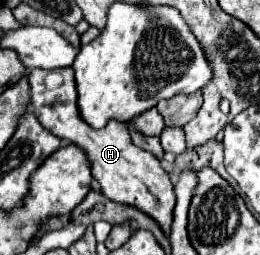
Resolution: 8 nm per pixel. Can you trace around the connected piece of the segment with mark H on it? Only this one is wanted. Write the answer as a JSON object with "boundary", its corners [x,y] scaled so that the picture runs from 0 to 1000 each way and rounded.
{"boundary":[[[277,267],[115,275],[108,322],[115,322],[115,424],[131,424],[138,463],[208,533],[262,549],[269,565],[323,588],[354,651],[354,690],[385,729],[385,753],[438,792],[508,800],[531,824],[577,839],[646,918],[677,769],[662,745],[654,682],[623,659],[615,627],[577,596],[538,588],[508,565],[485,486],[454,471],[415,471],[400,502],[369,510],[369,502],[338,502],[338,486],[308,471],[308,431],[292,431],[292,329],[285,329]]]}

